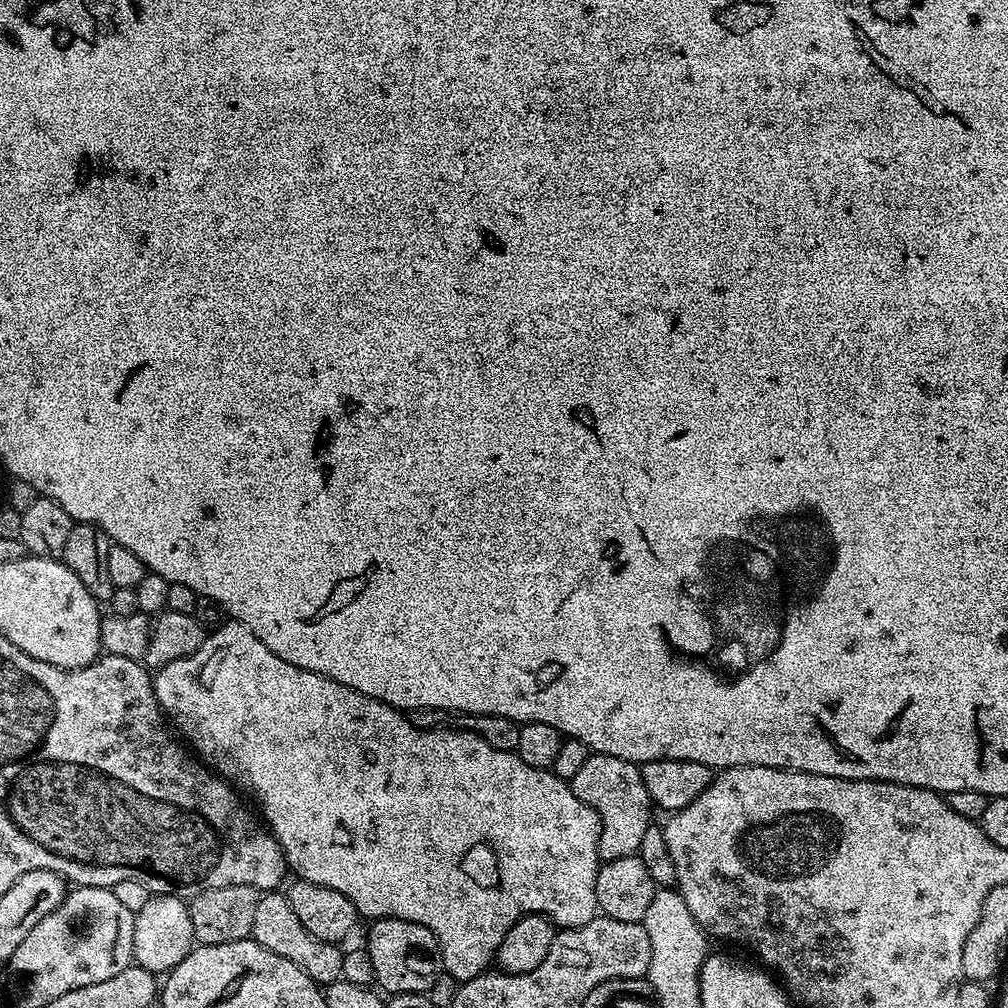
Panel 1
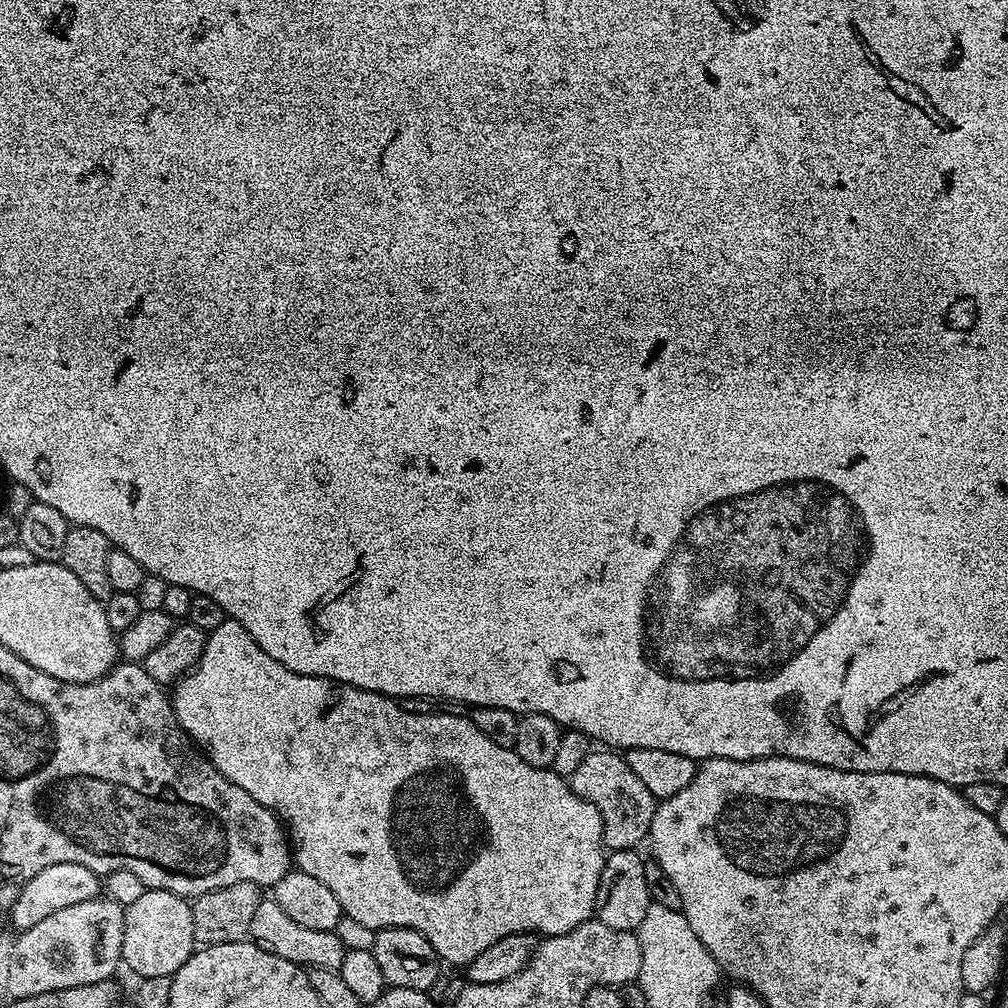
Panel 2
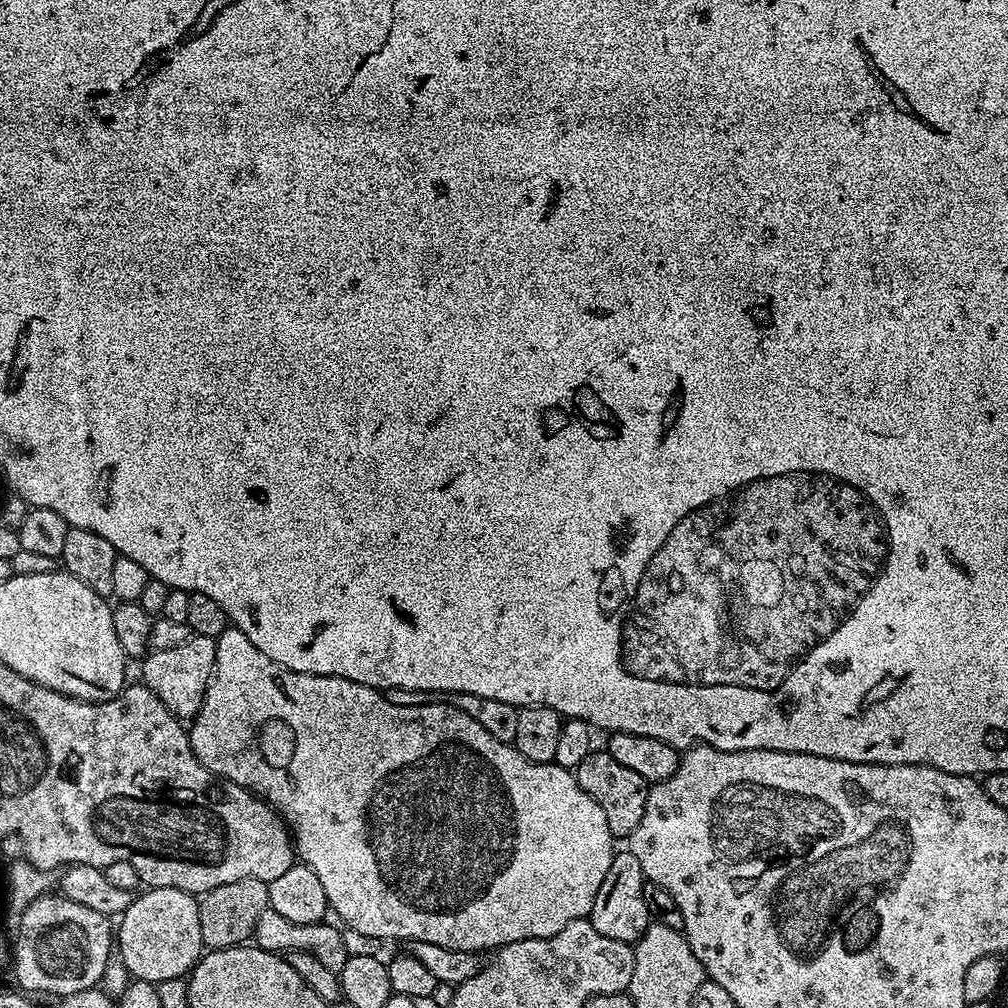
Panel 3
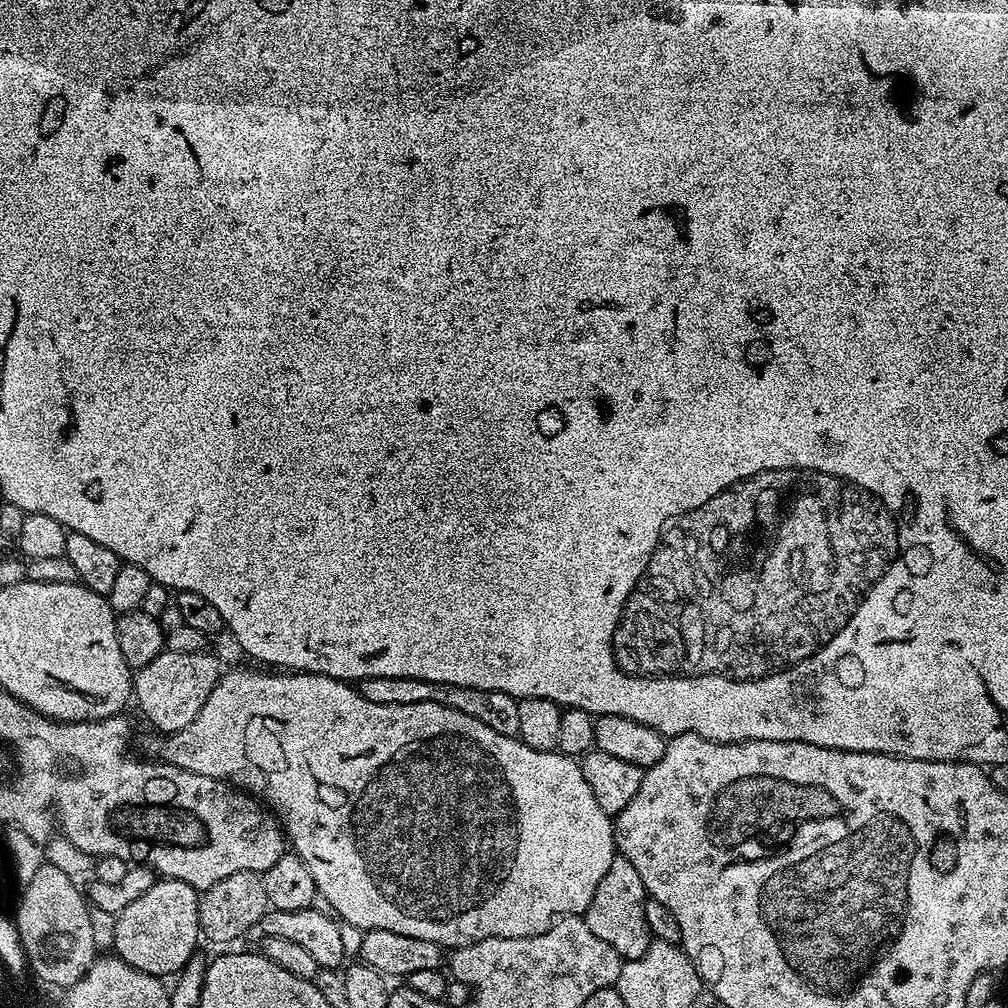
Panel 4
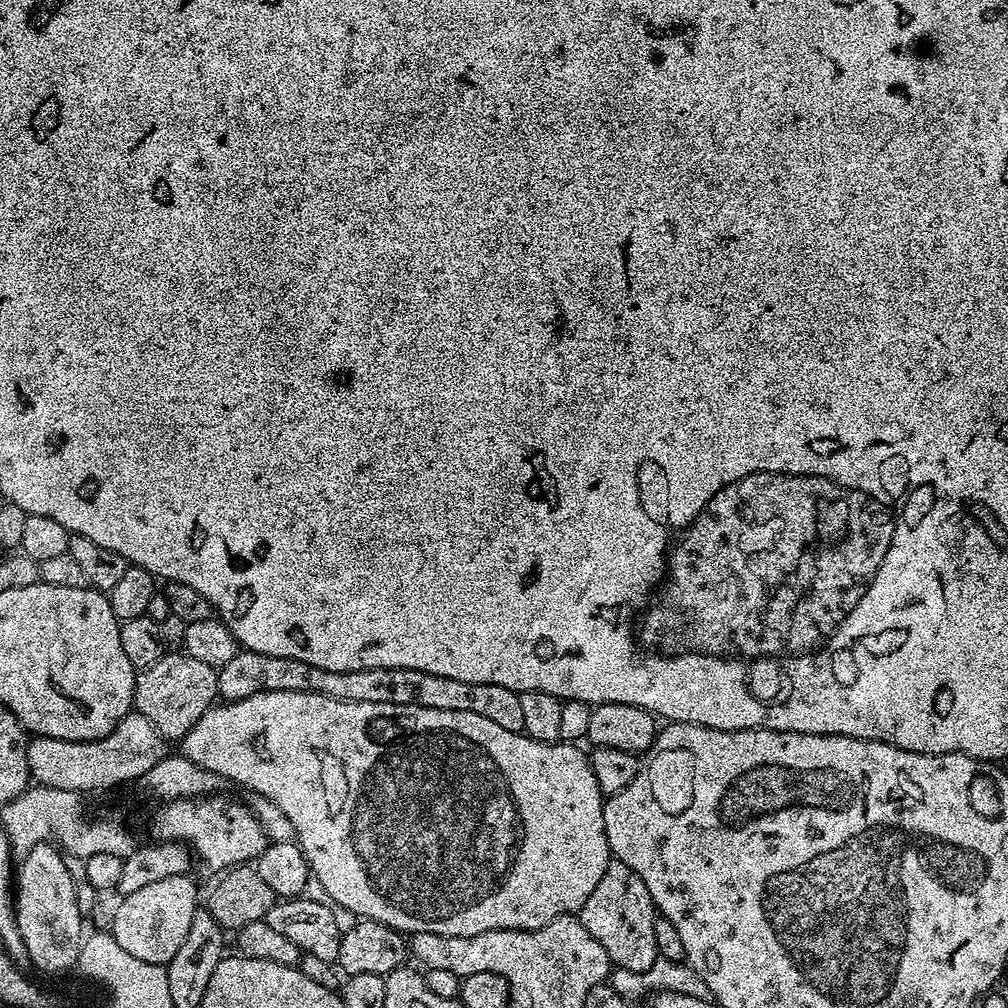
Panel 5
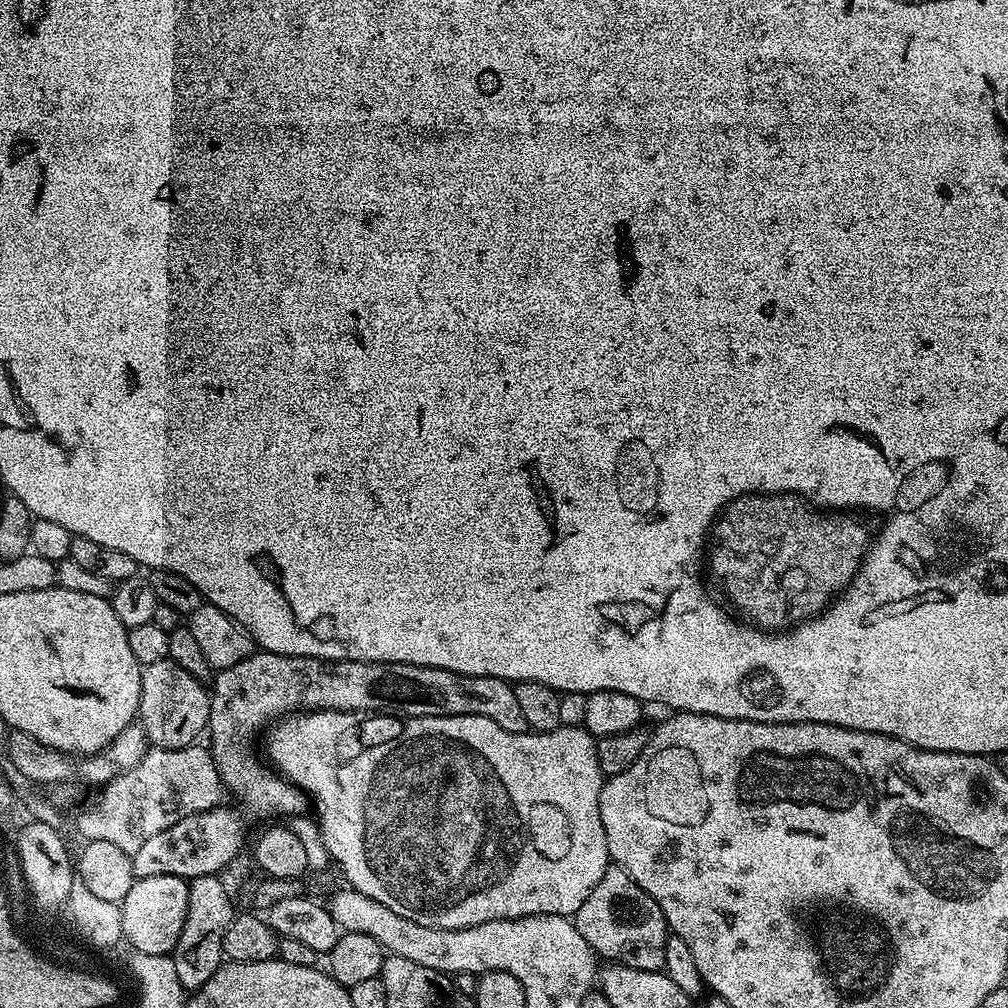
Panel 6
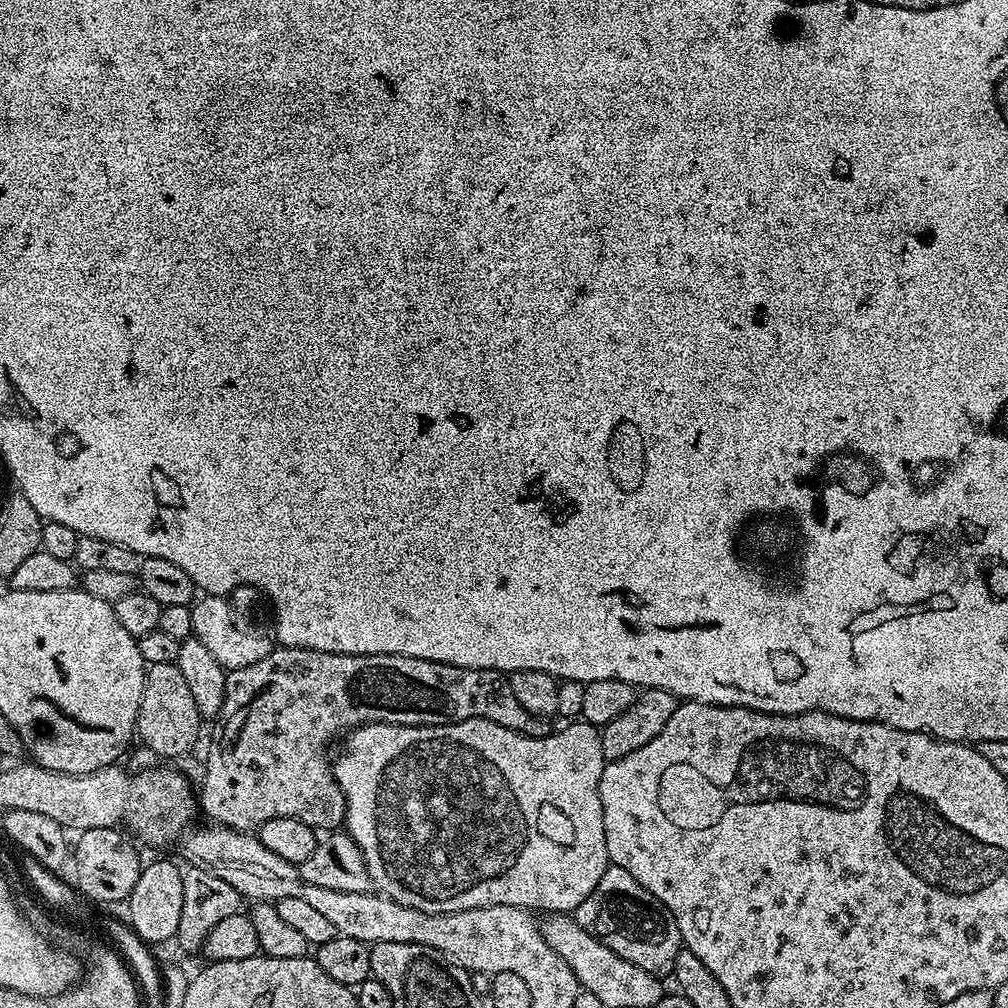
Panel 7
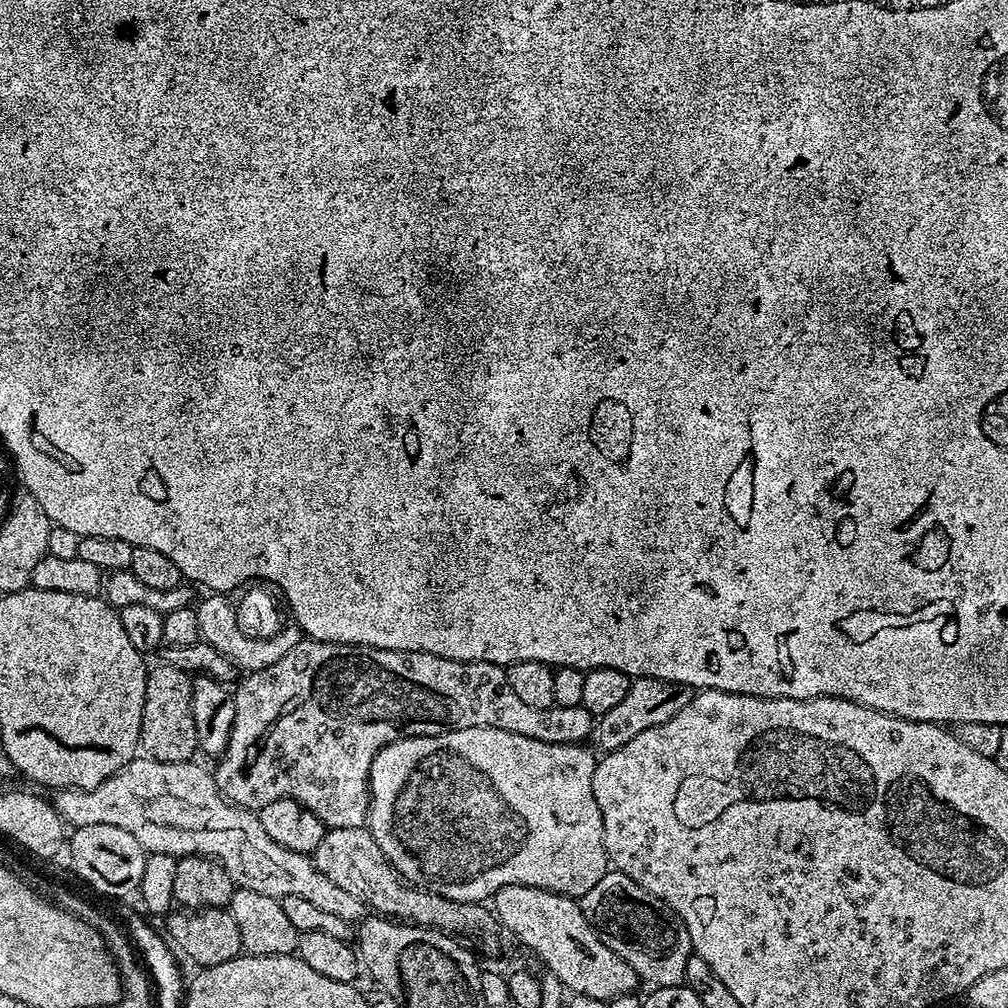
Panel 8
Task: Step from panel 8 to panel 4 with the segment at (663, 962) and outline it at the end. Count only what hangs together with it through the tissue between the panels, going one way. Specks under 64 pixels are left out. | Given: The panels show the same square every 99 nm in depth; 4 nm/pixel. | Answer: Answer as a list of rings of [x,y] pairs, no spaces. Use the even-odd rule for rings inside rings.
[[[618,854],[610,862],[610,870],[606,870],[602,882],[598,882],[598,890],[594,890],[594,898],[582,919],[586,926],[590,926],[590,934],[602,938],[602,942],[609,946],[614,946],[614,950],[618,950],[624,960],[633,960],[646,954],[654,939],[652,931],[646,926],[645,899],[644,883],[638,870],[630,866],[626,857]]]

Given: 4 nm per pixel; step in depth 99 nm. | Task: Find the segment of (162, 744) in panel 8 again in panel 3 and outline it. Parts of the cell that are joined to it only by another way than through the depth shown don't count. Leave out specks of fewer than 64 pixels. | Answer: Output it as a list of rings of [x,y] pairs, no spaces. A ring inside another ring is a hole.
[[[189,635],[182,646],[171,650],[152,650],[143,657],[144,676],[142,682],[156,695],[181,722],[191,721],[198,714],[204,696],[208,693],[208,684],[212,681],[212,671],[216,665],[216,637]]]

